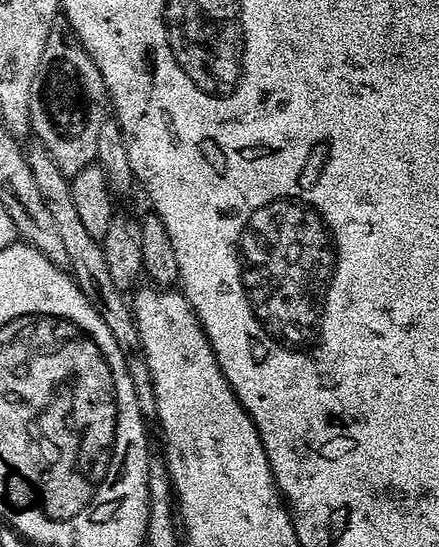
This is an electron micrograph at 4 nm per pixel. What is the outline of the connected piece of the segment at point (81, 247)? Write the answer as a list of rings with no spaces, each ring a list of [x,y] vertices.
[[[40,143],[34,144],[34,149],[26,152],[26,159],[31,167],[31,175],[35,175],[35,187],[39,187],[39,195],[43,195],[43,199],[47,203],[47,211],[51,211],[59,235],[63,239],[69,260],[68,272],[83,291],[85,298],[91,303],[91,307],[95,307],[95,311],[99,311],[99,319],[109,321],[111,317],[108,313],[111,273],[107,271],[104,248],[96,238],[87,235],[87,231],[83,231],[83,227],[75,215],[73,200],[71,199],[70,178],[59,171],[59,167],[51,159],[49,152]]]

